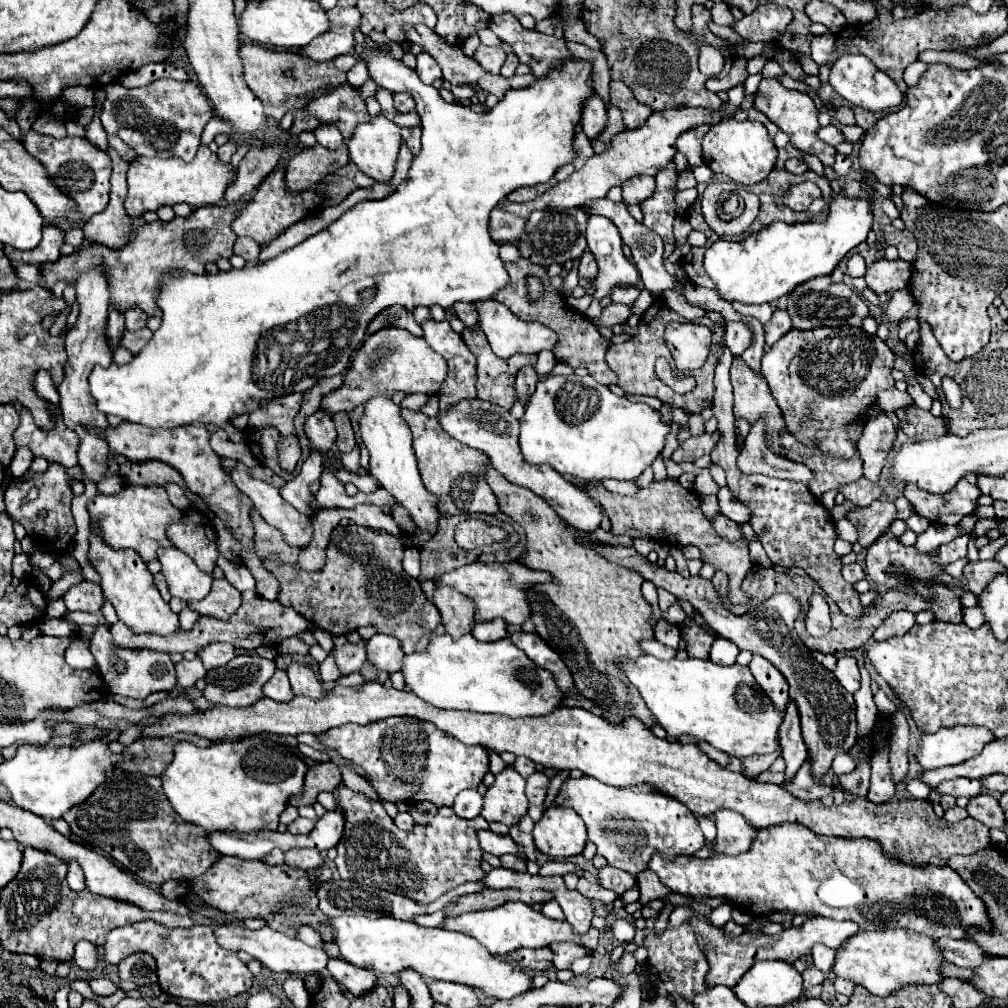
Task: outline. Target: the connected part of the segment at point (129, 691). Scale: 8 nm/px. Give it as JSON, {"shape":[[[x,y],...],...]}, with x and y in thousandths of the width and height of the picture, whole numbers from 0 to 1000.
{"shape":[[[103,620],[93,622],[93,630],[89,634],[89,646],[97,658],[97,664],[103,672],[103,676],[105,676],[105,682],[113,689],[145,693],[149,688],[169,686],[175,680],[175,662],[169,656],[167,648],[157,648],[157,646],[147,646],[147,644],[113,642],[111,630],[109,630],[107,622],[103,622]]]}

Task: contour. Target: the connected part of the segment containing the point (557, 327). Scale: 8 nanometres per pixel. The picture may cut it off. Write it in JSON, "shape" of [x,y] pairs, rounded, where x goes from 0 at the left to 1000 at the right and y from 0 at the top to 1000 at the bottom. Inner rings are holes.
{"shape":[[[522,257],[514,259],[512,263],[502,263],[502,269],[506,273],[506,281],[502,287],[494,289],[492,291],[492,299],[500,301],[512,314],[516,314],[518,318],[534,318],[546,326],[552,328],[554,332],[554,340],[550,344],[550,352],[556,360],[560,362],[565,362],[565,364],[581,364],[585,368],[585,372],[593,378],[593,380],[599,380],[599,382],[611,382],[613,380],[613,372],[603,364],[601,360],[601,348],[605,344],[605,338],[601,338],[595,330],[593,330],[593,324],[581,316],[579,313],[571,311],[571,309],[565,309],[560,301],[560,297],[552,291],[550,285],[546,285],[544,281],[546,276],[541,266],[536,263],[526,261]],[[524,273],[532,273],[538,278],[540,283],[540,291],[534,295],[534,297],[526,297],[524,295],[524,289],[522,289],[522,279],[524,279]]]}

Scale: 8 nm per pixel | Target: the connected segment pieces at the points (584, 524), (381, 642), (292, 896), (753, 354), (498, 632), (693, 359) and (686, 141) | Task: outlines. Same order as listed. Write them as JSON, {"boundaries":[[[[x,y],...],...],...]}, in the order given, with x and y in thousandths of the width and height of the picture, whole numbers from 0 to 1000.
{"boundaries":[[[[474,394],[460,396],[460,398],[454,398],[452,402],[446,402],[442,408],[438,408],[435,418],[444,428],[444,432],[448,432],[450,436],[454,436],[456,439],[460,439],[464,443],[478,447],[486,455],[488,463],[494,465],[506,479],[518,481],[518,483],[530,487],[532,491],[536,491],[540,497],[544,497],[544,501],[563,521],[577,525],[577,527],[591,527],[595,523],[599,507],[583,493],[583,489],[579,485],[562,477],[546,461],[542,461],[542,463],[526,461],[518,455],[518,449],[514,443],[514,424],[516,422],[514,422],[514,416],[510,416],[502,406],[496,406],[490,400],[478,398]]],[[[373,628],[363,638],[365,656],[375,664],[375,668],[391,668],[397,666],[397,656],[401,652],[397,644],[397,636],[391,636],[389,630]]],[[[218,848],[216,854],[206,862],[206,866],[188,874],[167,874],[159,880],[159,884],[163,890],[179,894],[185,890],[185,886],[192,886],[208,900],[224,904],[230,912],[242,914],[246,910],[258,910],[264,912],[270,922],[280,924],[288,930],[294,928],[296,918],[310,918],[319,926],[321,934],[329,932],[327,922],[321,920],[321,912],[325,910],[315,902],[315,890],[308,882],[306,866],[300,862],[290,862],[286,858],[268,860],[260,854],[242,854],[238,850]]],[[[742,314],[746,320],[746,326],[750,326],[748,328],[748,338],[746,338],[746,342],[734,352],[748,368],[754,368],[754,356],[756,356],[756,352],[758,352],[758,326],[756,326],[756,322],[754,322],[754,318],[752,316],[748,316],[748,314]]],[[[490,614],[484,618],[472,618],[468,624],[468,630],[476,636],[494,636],[494,634],[504,632],[502,618],[498,614]]],[[[685,318],[667,319],[662,322],[659,337],[667,348],[673,368],[681,370],[698,362],[706,340],[706,330],[699,322]]],[[[692,124],[690,128],[685,128],[685,130],[679,130],[673,140],[671,140],[671,146],[673,150],[677,150],[683,158],[683,164],[685,166],[690,166],[690,164],[696,164],[696,136],[702,132],[704,124]]]]}

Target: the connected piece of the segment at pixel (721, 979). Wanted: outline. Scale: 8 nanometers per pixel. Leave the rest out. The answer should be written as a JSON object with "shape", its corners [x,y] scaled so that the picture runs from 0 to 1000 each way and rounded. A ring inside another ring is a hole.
{"shape":[[[690,908],[685,912],[687,922],[690,924],[694,941],[700,945],[704,963],[700,967],[700,975],[702,979],[708,977],[720,977],[720,979],[728,979],[730,973],[734,973],[734,969],[752,953],[752,951],[778,951],[782,955],[786,955],[788,951],[792,951],[794,947],[802,947],[806,943],[808,936],[817,936],[825,941],[829,941],[829,938],[835,938],[841,930],[845,930],[851,924],[851,918],[847,914],[821,914],[817,910],[808,910],[808,912],[800,912],[798,918],[794,920],[784,920],[778,922],[774,928],[762,930],[754,924],[740,924],[734,930],[728,932],[720,932],[714,922],[706,920],[702,916],[700,910]]]}

